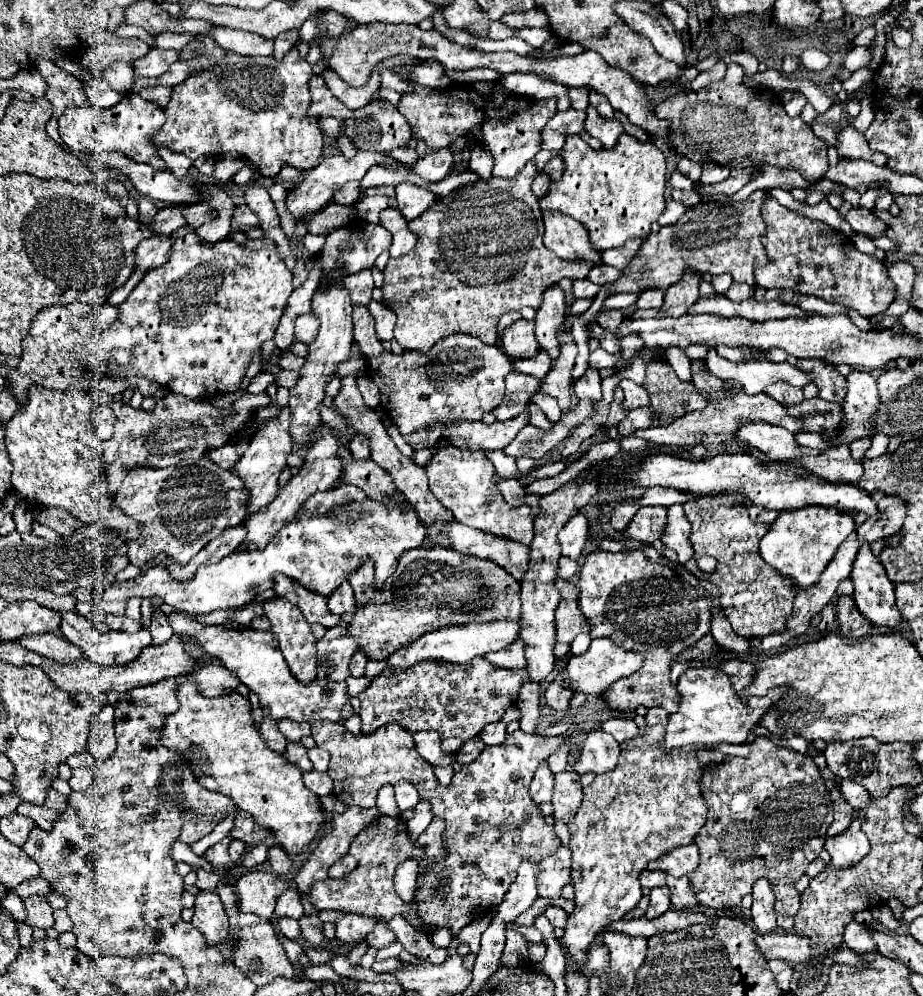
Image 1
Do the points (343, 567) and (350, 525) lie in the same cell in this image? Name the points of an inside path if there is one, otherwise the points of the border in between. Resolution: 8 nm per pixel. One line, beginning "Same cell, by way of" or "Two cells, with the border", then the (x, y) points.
Same cell, by way of (337, 556), (347, 545), (345, 531)

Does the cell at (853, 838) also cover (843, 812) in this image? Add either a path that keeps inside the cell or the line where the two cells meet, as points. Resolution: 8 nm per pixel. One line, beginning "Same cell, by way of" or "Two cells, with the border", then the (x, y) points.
Two cells, with the border (826, 837), (837, 836), (837, 834), (841, 834), (841, 832), (848, 830), (849, 826), (851, 825), (852, 819), (856, 815)

